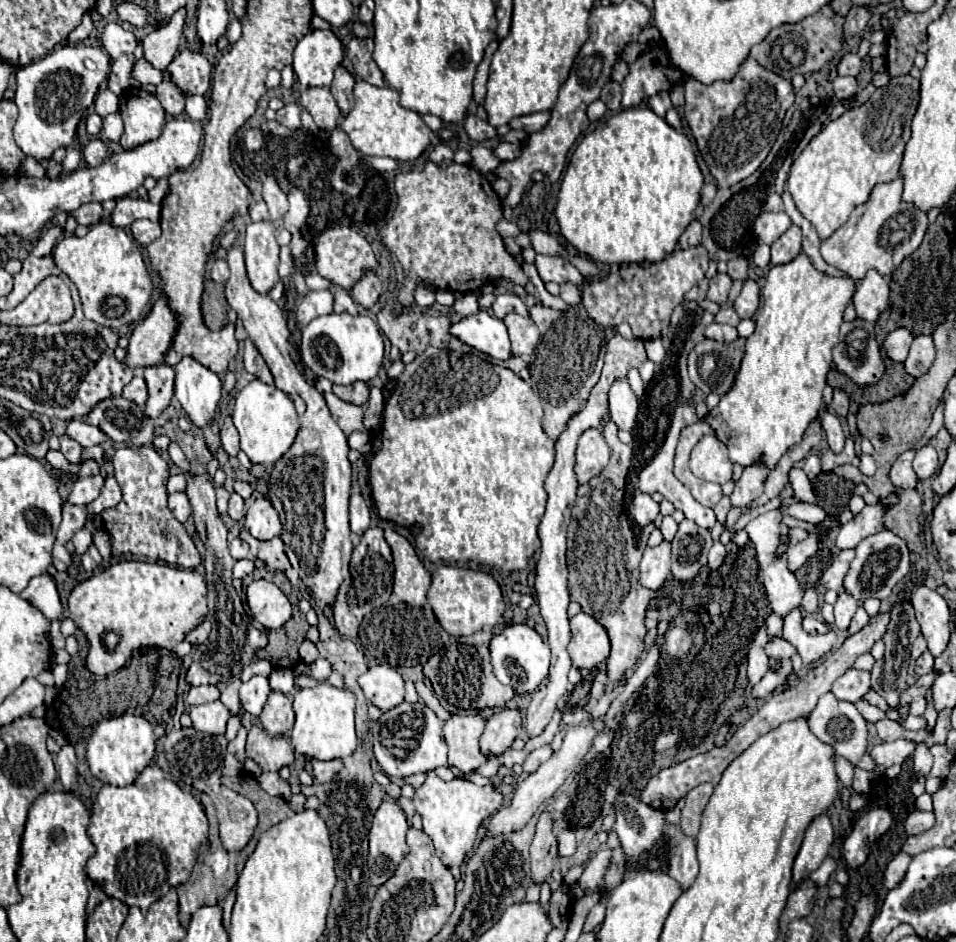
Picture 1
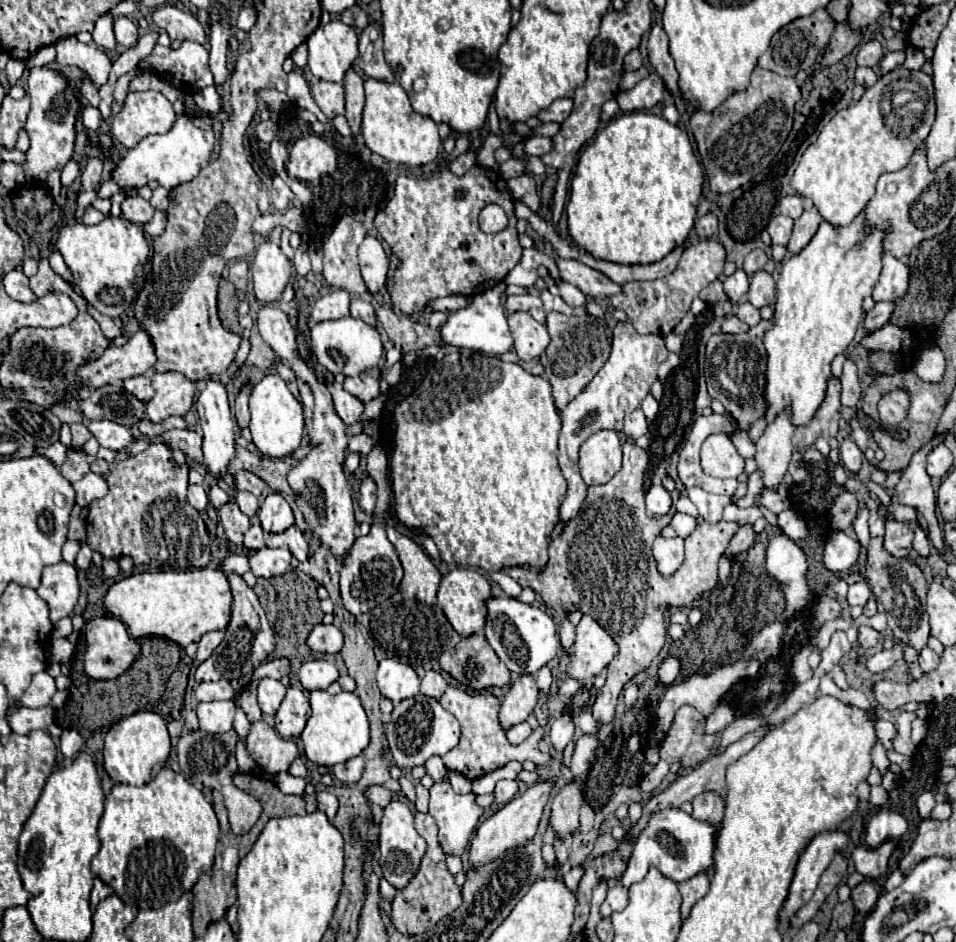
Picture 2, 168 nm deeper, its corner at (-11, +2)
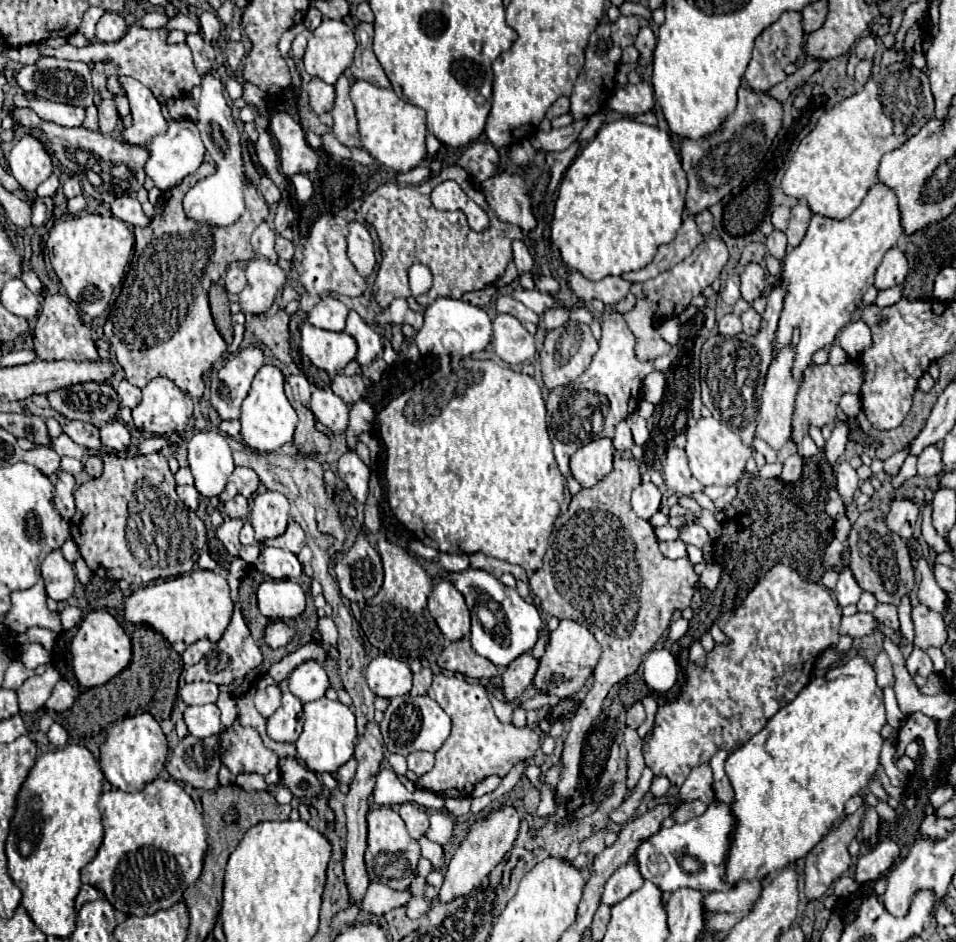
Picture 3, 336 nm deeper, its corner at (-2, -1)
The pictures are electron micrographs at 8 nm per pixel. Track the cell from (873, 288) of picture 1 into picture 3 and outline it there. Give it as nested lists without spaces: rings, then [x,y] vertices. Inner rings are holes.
[[[898,246],[890,248],[882,260],[882,264],[878,266],[876,270],[876,282],[874,286],[878,290],[886,290],[886,288],[892,288],[892,286],[898,286],[904,282],[908,274],[908,260],[906,260],[906,254],[904,250],[900,250]]]

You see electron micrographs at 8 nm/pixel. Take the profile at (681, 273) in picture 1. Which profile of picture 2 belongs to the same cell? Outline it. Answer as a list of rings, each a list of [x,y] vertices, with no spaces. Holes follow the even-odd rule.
[[[705,239],[697,245],[691,245],[683,251],[677,269],[663,279],[655,281],[629,281],[621,287],[621,293],[609,297],[613,309],[623,309],[631,321],[631,325],[643,335],[661,335],[667,337],[673,327],[685,317],[691,307],[691,301],[699,295],[703,287],[715,281],[723,273],[725,263],[725,249],[719,241]]]

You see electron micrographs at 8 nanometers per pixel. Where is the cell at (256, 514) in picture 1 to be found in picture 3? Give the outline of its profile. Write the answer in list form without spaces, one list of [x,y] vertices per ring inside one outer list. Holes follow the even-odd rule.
[[[264,492],[254,498],[254,508],[250,512],[250,522],[256,530],[256,542],[276,538],[284,534],[288,524],[290,504],[280,492]]]

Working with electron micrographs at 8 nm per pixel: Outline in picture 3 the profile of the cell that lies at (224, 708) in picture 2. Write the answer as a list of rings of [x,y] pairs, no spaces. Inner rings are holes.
[[[216,704],[188,706],[184,710],[184,722],[188,726],[188,732],[196,738],[208,738],[222,732],[220,710]]]

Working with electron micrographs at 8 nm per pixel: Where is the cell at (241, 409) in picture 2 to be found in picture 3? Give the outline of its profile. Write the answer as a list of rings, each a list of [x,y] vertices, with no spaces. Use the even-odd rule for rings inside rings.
[[[250,344],[232,356],[214,376],[210,384],[210,404],[222,420],[238,420],[240,404],[246,398],[256,372],[264,366],[262,348]]]

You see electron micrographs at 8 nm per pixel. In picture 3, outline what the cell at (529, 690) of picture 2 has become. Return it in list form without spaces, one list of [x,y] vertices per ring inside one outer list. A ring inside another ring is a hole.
[[[530,652],[516,658],[516,662],[510,662],[506,672],[502,674],[502,692],[508,702],[512,702],[532,684],[536,668],[538,668],[538,660]]]

